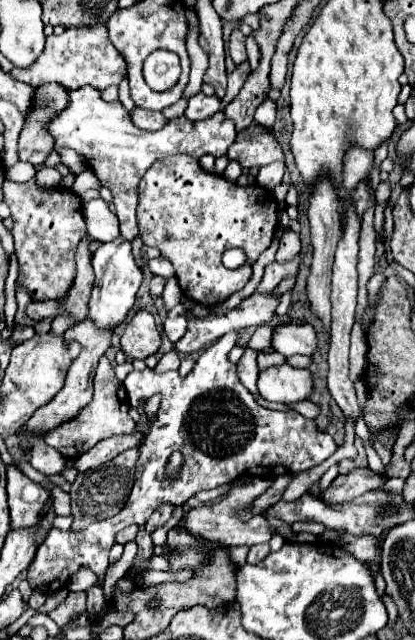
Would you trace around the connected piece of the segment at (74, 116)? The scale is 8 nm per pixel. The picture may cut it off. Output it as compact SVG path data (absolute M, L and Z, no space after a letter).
M91 85L79 87L71 91L71 103L61 113L61 117L55 117L51 121L51 135L55 137L55 147L69 147L75 149L83 159L89 163L89 167L99 177L101 185L109 187L113 193L113 205L121 223L121 237L125 241L133 241L137 235L137 185L145 171L157 161L167 155L175 153L187 153L195 159L201 155L213 155L221 157L227 147L235 141L235 125L231 119L225 117L225 113L217 111L213 117L205 121L187 121L187 117L179 117L169 121L159 131L143 131L133 125L129 119L127 109L121 105L121 101L103 101L101 93L97 89L91 89Z

